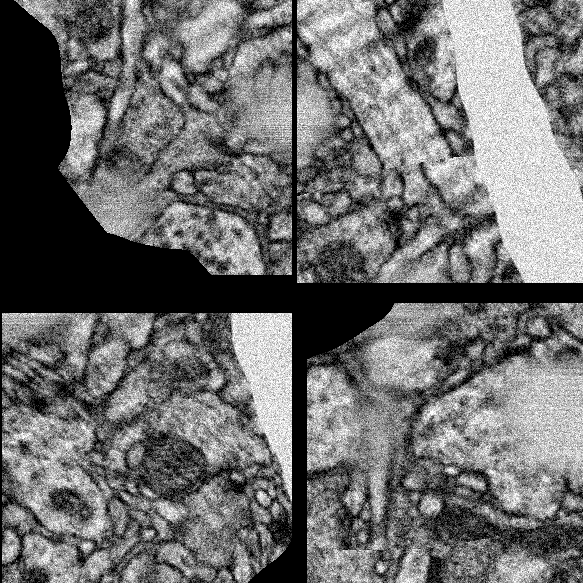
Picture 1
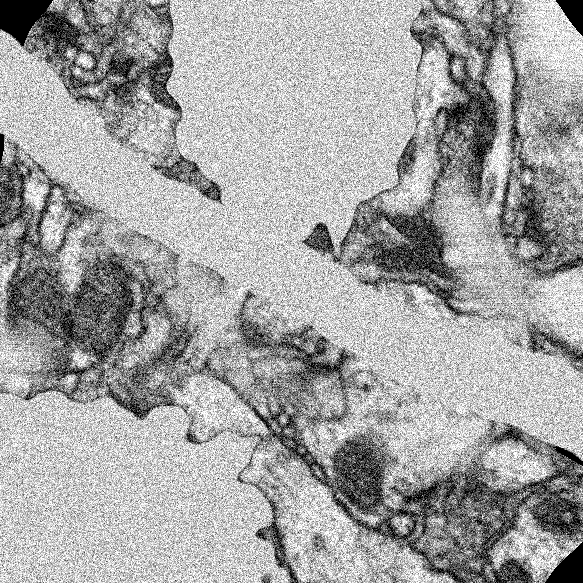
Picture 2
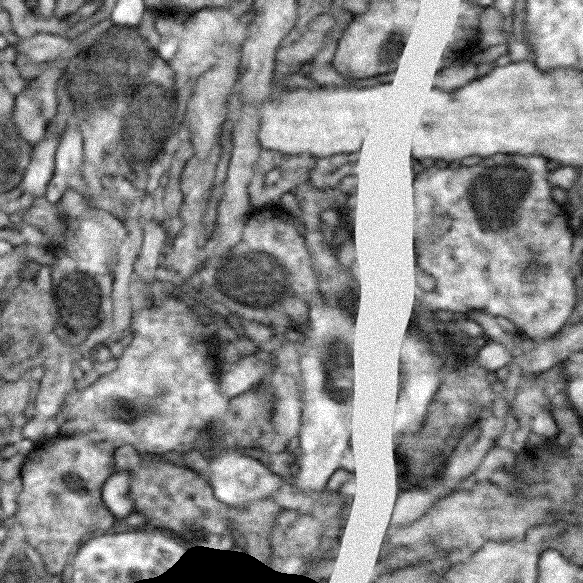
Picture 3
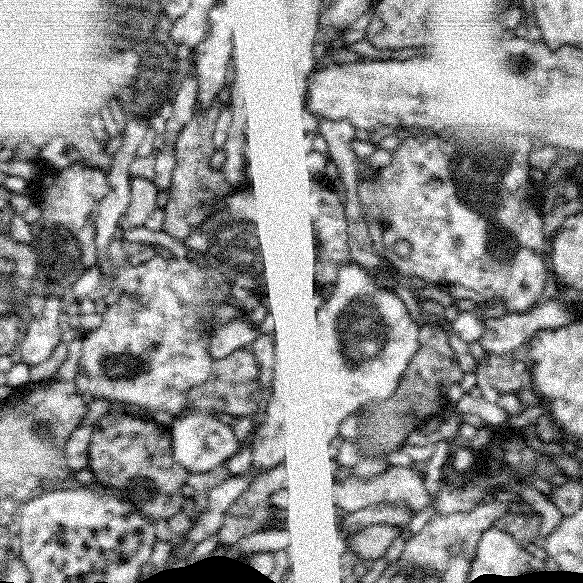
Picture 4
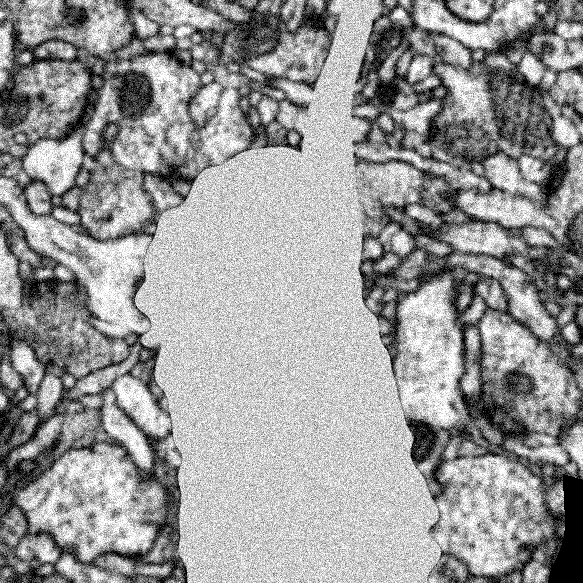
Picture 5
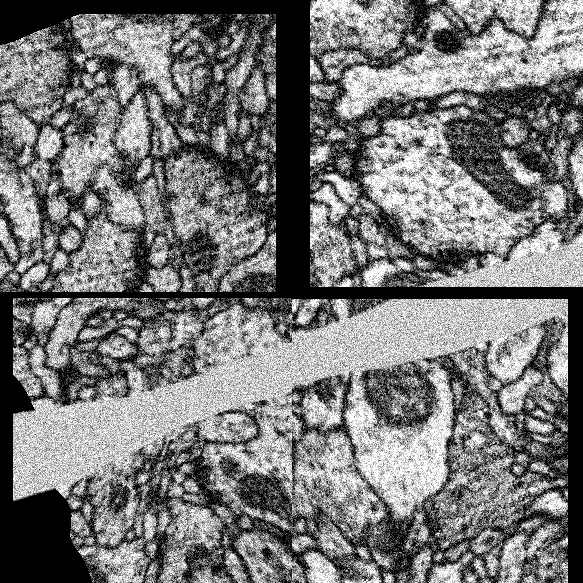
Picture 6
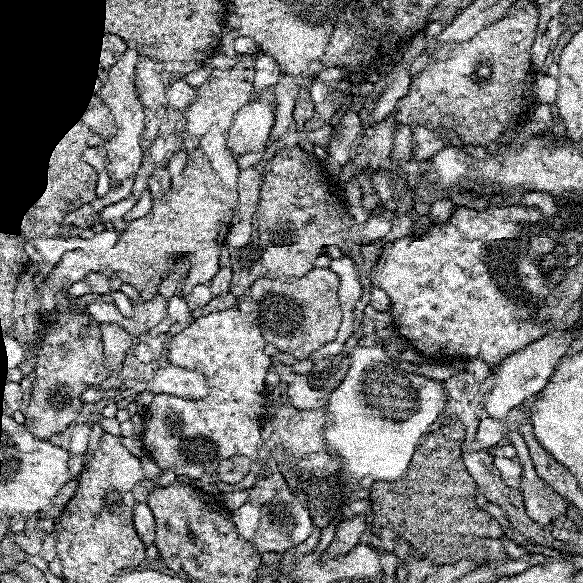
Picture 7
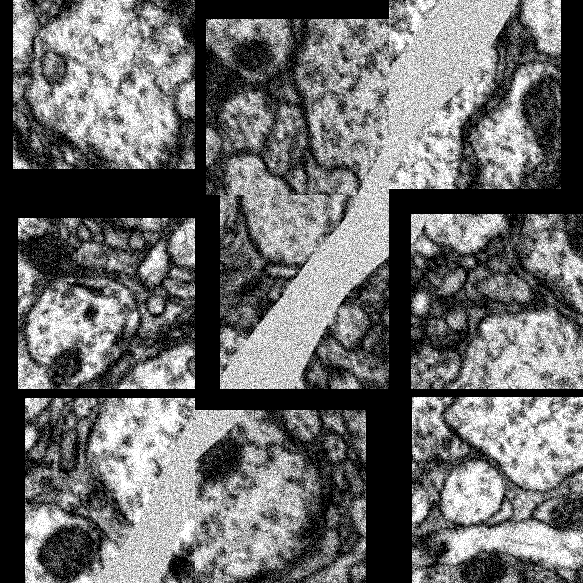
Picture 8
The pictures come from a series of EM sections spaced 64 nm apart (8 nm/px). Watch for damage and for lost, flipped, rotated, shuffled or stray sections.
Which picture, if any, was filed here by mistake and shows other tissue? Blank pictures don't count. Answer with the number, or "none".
8

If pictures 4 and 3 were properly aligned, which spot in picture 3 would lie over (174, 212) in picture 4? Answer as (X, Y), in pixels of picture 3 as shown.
(183, 248)

